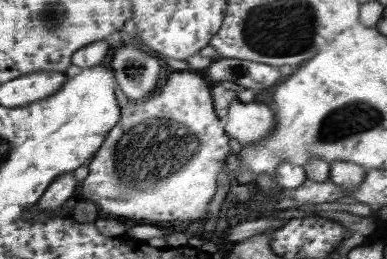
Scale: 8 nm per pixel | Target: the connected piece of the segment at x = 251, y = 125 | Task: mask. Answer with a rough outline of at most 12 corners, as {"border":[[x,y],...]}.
{"border":[[266,104],[229,106],[225,133],[249,146],[275,127]]}

